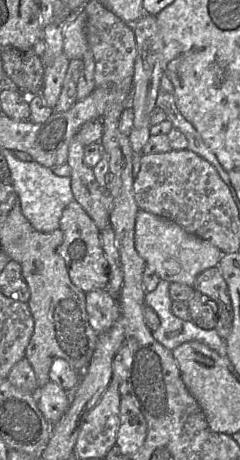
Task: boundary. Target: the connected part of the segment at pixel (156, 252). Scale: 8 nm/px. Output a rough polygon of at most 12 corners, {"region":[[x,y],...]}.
{"region":[[136,215],[135,248],[161,280],[193,286],[223,255],[166,218]]}

